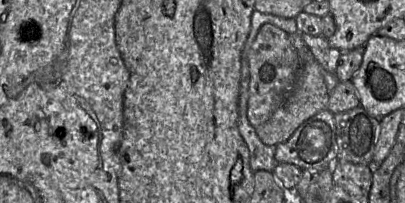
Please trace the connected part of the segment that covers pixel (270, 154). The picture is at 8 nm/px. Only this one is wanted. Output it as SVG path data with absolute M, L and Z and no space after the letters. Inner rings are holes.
M239 110L239 132L249 149L250 167L257 171L273 172L277 166L275 147L264 144L257 136L255 128L246 116L246 111Z

